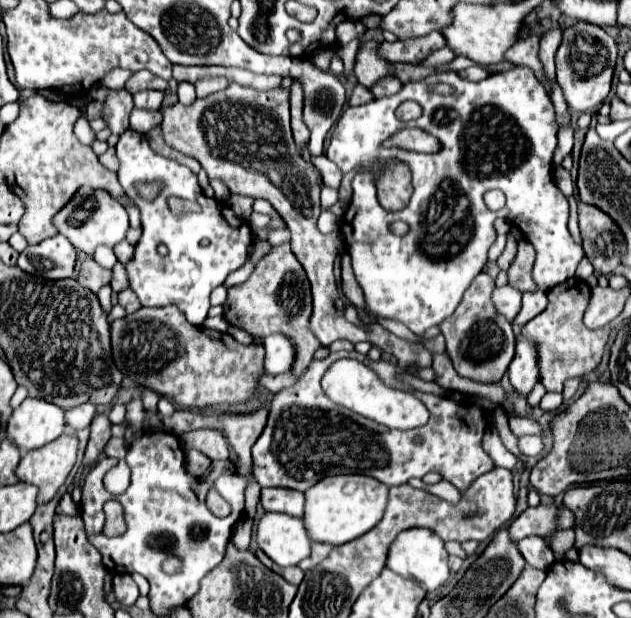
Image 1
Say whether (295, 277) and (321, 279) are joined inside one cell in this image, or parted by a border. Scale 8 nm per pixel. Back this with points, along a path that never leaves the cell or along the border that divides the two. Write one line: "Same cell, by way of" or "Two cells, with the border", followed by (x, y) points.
Two cells, with the border (289, 242), (291, 243), (294, 255), (296, 255), (302, 267), (304, 267), (304, 271), (307, 273), (311, 283), (313, 301), (309, 328), (321, 345)

